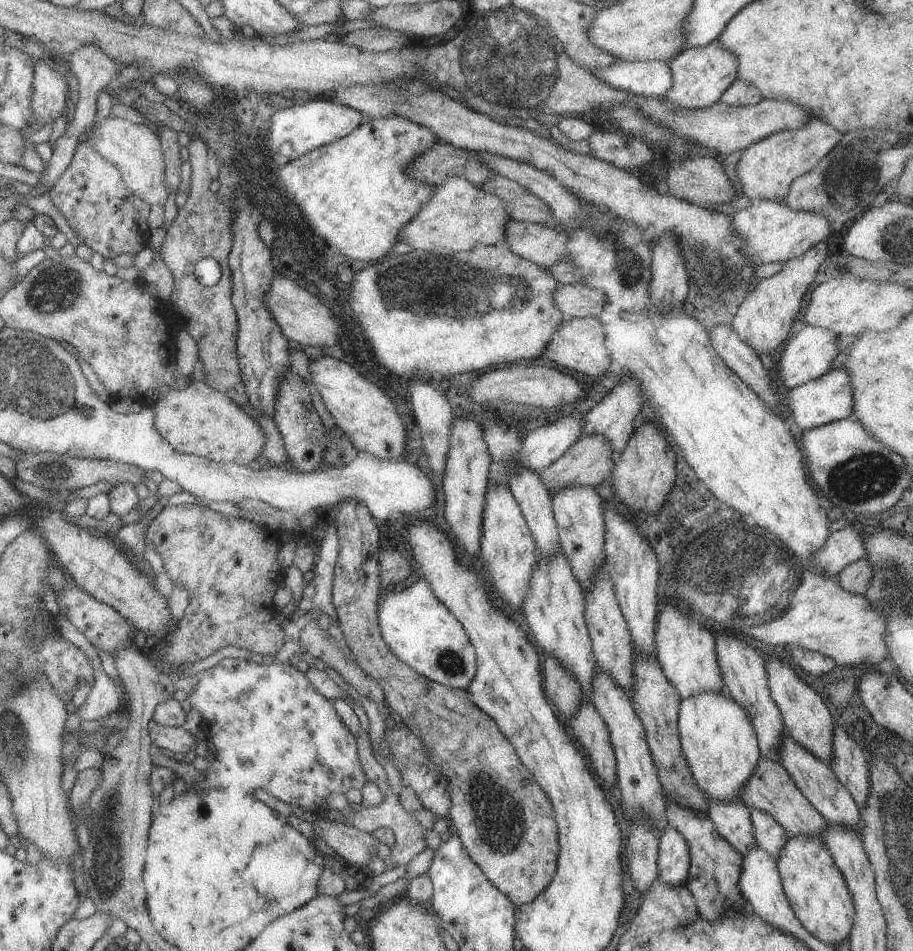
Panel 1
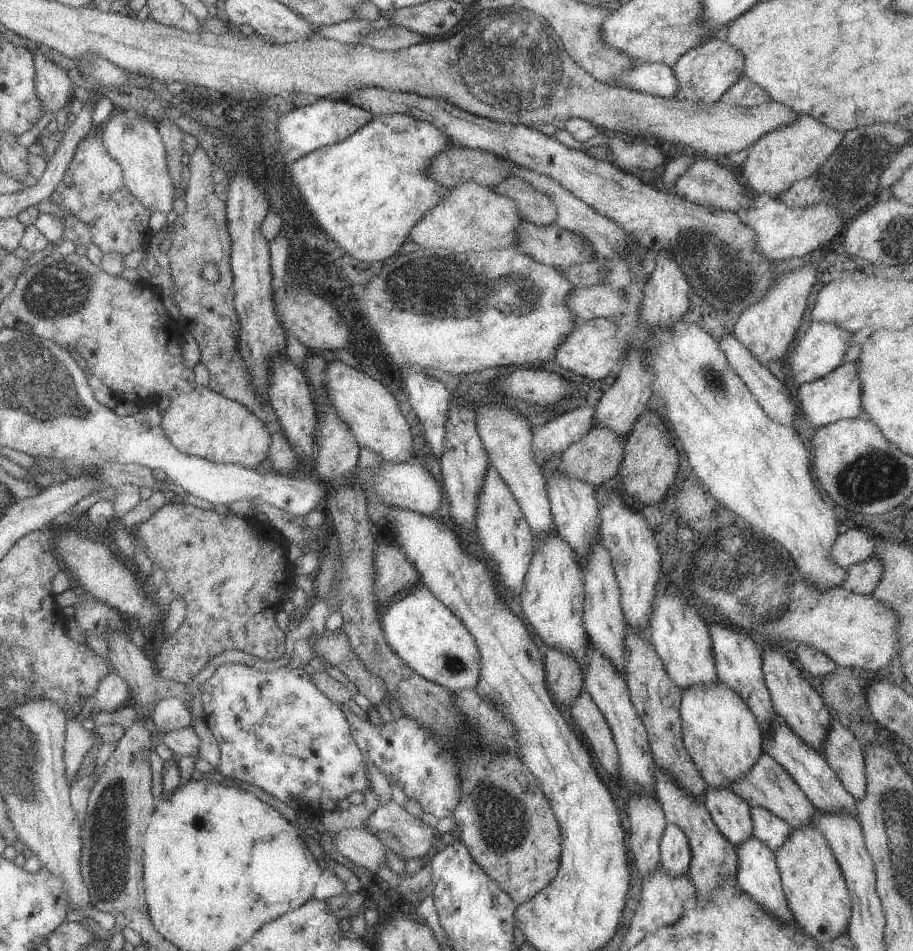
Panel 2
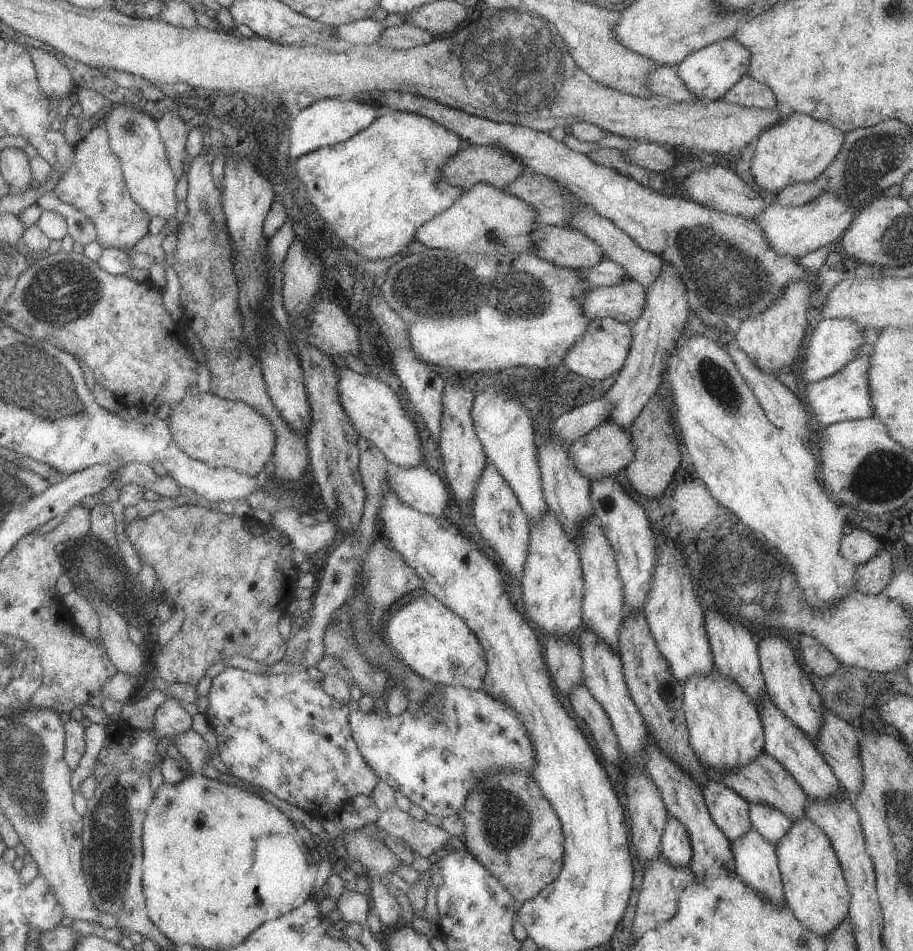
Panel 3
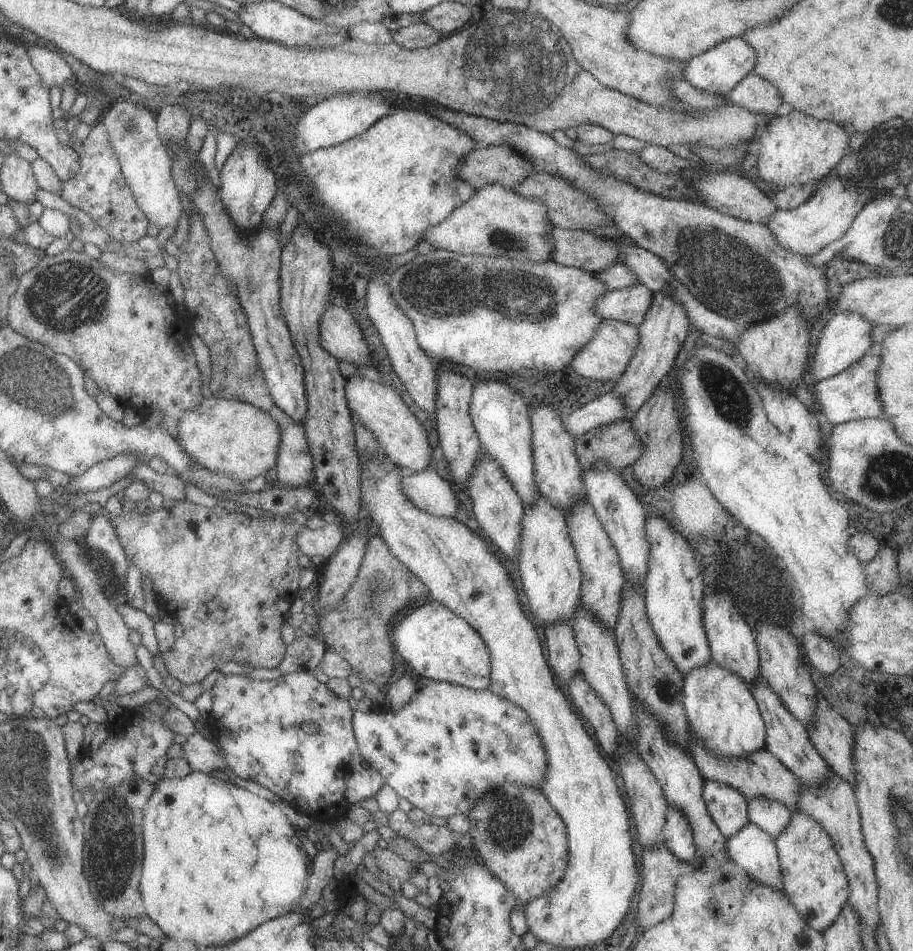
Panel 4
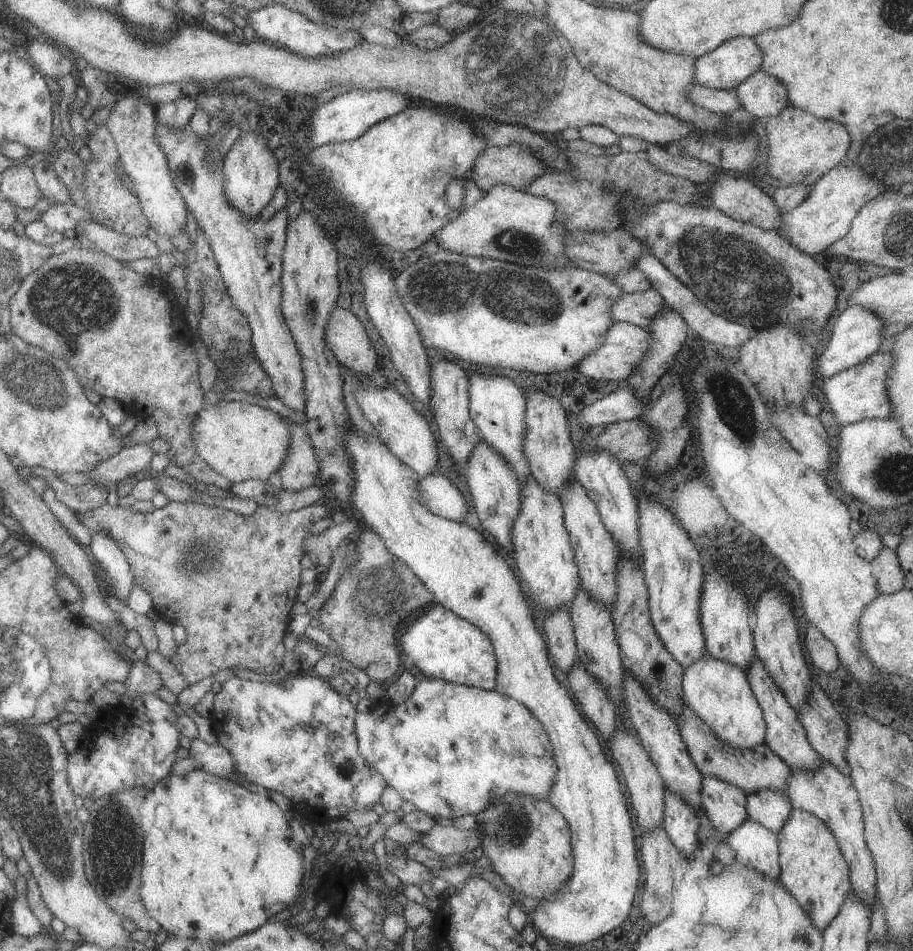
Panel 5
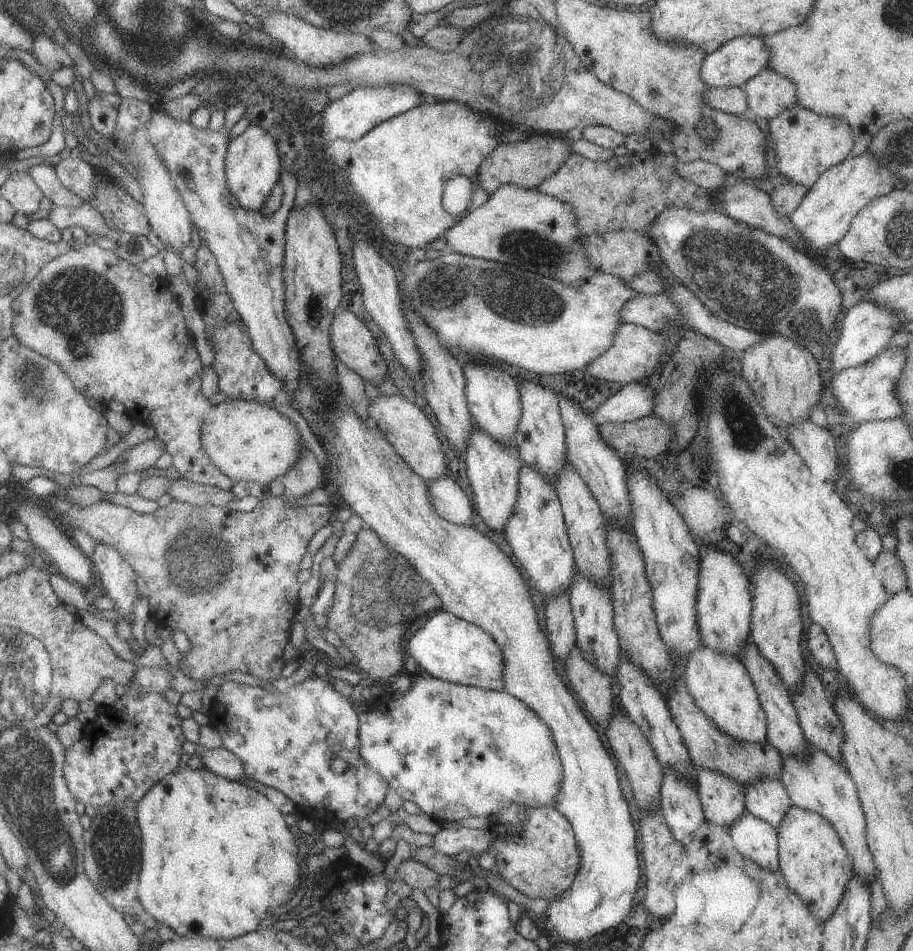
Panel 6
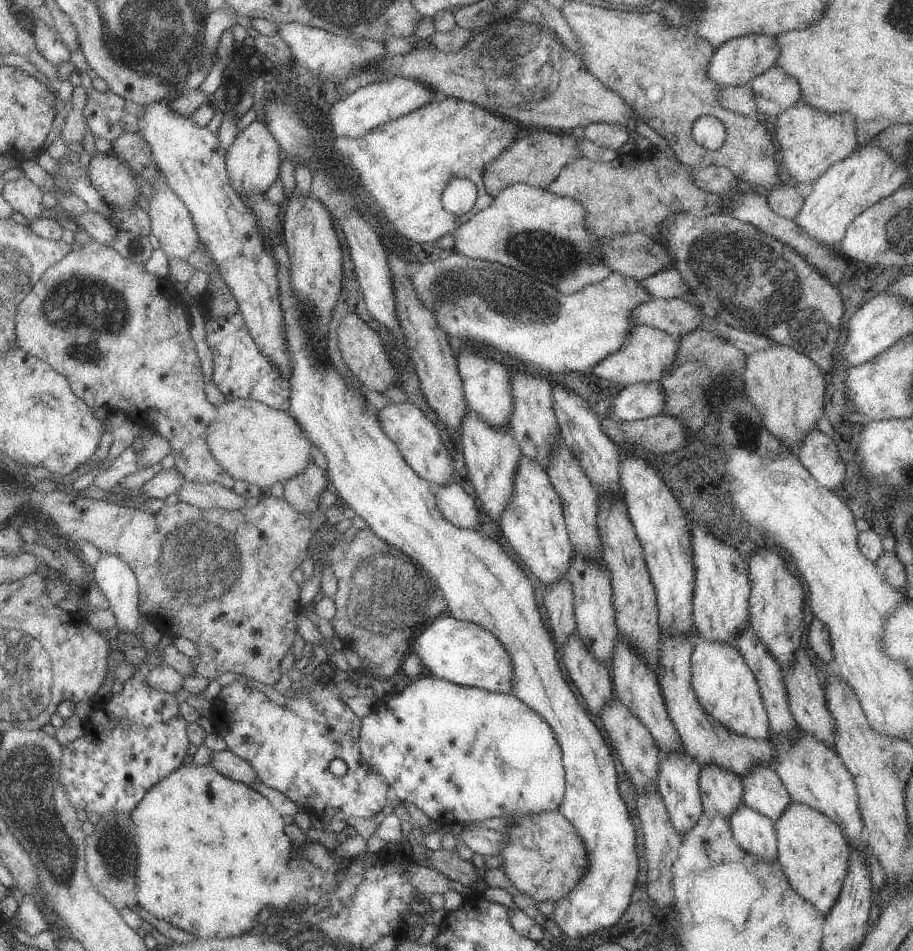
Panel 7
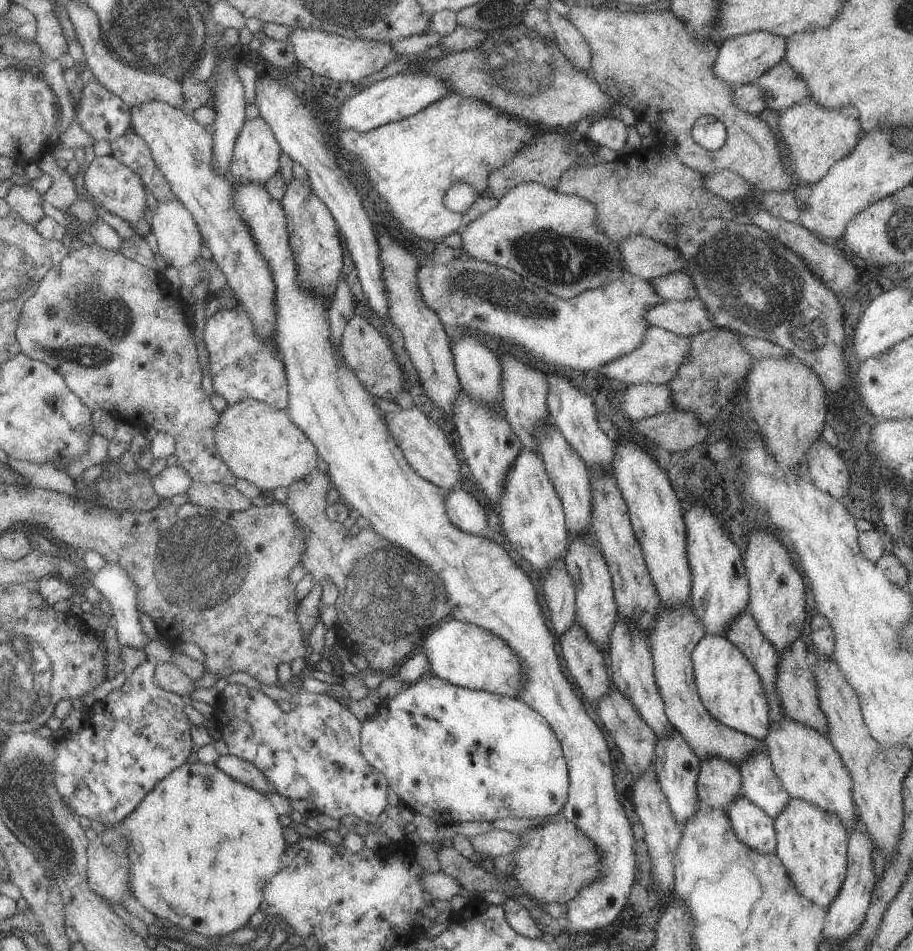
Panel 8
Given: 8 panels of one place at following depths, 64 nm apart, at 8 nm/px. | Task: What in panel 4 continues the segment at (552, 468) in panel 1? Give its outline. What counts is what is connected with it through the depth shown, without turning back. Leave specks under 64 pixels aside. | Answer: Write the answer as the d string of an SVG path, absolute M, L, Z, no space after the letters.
M616 420L575 437L576 456L581 470L588 470L594 464L604 462L621 471L640 460L644 454L641 442L632 420Z

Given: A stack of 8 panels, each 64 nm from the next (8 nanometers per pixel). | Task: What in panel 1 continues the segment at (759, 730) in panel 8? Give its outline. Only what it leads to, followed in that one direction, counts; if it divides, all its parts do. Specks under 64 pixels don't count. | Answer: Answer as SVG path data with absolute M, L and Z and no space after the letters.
M726 691L701 693L681 700L678 726L688 768L707 799L734 802L740 798L740 792L761 756L758 736L746 710Z

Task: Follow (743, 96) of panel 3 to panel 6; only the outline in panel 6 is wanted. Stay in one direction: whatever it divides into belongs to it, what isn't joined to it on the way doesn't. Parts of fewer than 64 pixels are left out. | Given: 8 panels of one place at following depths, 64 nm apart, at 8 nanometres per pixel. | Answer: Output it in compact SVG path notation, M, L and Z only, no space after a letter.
M769 67L762 69L741 88L746 94L750 110L760 118L773 119L798 102L794 82Z

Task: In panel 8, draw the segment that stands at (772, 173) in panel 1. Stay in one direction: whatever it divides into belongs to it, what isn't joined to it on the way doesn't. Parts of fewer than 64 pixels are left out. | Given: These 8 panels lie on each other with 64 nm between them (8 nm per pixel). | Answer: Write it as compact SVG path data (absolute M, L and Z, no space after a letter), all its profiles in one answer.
M810 96L781 113L780 129L784 144L788 147L785 160L792 176L809 186L824 178L836 162L847 158L862 136L858 112L854 112L853 107L826 109Z

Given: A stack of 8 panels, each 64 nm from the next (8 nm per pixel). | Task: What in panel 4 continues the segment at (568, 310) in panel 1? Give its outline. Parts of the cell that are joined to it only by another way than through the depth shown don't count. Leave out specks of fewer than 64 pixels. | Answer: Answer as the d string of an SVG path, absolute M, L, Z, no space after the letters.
M642 283L624 290L610 289L596 300L594 310L600 318L640 326L650 310L652 296L654 292Z

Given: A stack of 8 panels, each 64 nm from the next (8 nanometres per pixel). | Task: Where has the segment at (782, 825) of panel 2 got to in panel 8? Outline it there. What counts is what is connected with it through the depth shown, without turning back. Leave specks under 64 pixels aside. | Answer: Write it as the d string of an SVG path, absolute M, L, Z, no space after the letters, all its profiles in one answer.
M768 752L751 755L739 770L743 798L775 820L786 809L791 797L773 772Z

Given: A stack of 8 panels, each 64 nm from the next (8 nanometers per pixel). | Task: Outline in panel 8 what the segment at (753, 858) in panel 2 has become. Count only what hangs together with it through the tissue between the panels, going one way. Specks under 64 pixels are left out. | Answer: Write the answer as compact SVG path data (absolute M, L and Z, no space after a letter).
M740 796L727 810L739 842L763 854L777 853L775 820Z

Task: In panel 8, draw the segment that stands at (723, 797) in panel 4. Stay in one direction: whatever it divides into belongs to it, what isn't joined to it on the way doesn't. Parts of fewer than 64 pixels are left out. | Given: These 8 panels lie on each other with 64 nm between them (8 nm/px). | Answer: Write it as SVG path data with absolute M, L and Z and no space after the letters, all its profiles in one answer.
M717 757L702 759L697 792L700 802L710 806L710 809L727 812L742 796L742 778L738 766Z

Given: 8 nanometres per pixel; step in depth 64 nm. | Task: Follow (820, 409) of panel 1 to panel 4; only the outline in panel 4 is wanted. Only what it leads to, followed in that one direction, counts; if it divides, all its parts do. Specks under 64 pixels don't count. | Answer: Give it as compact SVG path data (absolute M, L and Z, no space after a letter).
M866 353L850 368L833 377L812 382L810 389L815 397L815 409L826 415L830 424L847 423L860 419L880 418L884 414L878 398L878 372L880 372L880 354Z

